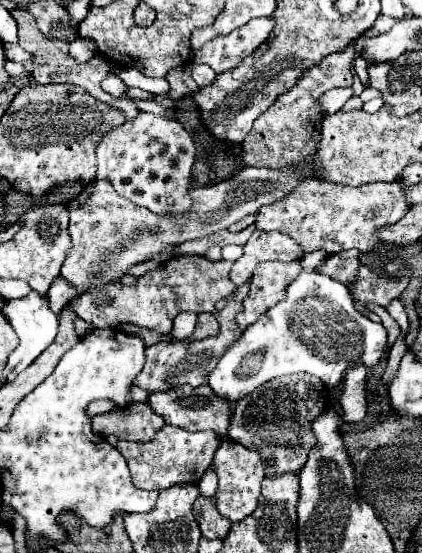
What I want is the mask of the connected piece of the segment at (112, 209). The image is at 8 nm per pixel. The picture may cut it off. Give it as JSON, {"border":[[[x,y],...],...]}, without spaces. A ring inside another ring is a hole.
{"border":[[[244,168],[230,180],[190,190],[192,208],[182,214],[154,214],[116,194],[110,182],[94,180],[74,200],[68,202],[68,232],[72,238],[72,250],[66,256],[60,276],[76,288],[78,296],[90,290],[100,290],[112,282],[118,282],[122,274],[128,272],[128,268],[142,264],[168,248],[180,246],[188,240],[210,236],[246,218],[248,214],[258,214],[260,206],[284,198],[284,194],[288,194],[298,184],[298,180],[306,176],[314,174],[296,174],[292,168],[278,172],[262,168]]]}

